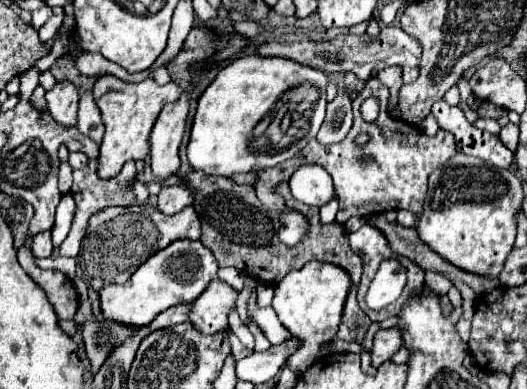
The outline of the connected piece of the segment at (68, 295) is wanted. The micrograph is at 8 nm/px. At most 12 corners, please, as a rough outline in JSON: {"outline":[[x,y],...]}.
{"outline":[[27,246],[19,264],[39,284],[59,318],[73,320],[79,296],[59,270],[33,264]]}

